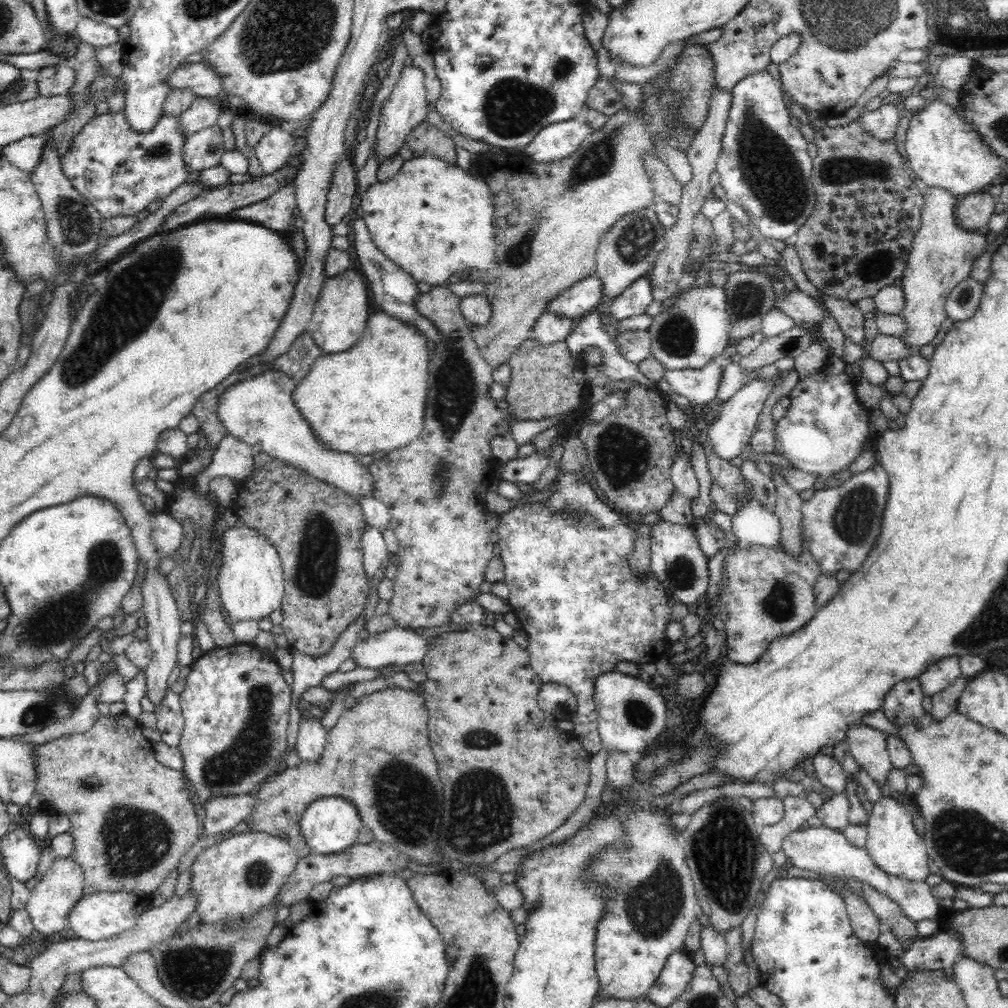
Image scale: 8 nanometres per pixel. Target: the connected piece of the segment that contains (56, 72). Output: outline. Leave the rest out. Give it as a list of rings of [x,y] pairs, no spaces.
[[[60,62],[56,66],[46,66],[38,70],[34,80],[38,88],[38,98],[56,98],[56,96],[66,96],[70,92],[70,86],[74,84],[76,76],[70,64]]]

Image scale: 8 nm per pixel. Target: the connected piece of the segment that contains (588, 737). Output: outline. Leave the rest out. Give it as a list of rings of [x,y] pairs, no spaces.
[[[560,472],[548,500],[514,504],[508,512],[498,514],[496,532],[506,568],[504,584],[510,590],[508,604],[520,618],[522,630],[528,634],[532,668],[544,684],[560,684],[574,694],[578,702],[574,734],[592,756],[600,756],[602,736],[594,704],[594,680],[600,674],[612,672],[616,662],[656,666],[660,658],[666,656],[666,646],[672,644],[666,638],[666,628],[670,622],[676,622],[672,616],[670,594],[652,572],[640,576],[632,570],[630,556],[636,550],[636,530],[630,528],[624,514],[618,514],[598,498],[584,472]]]

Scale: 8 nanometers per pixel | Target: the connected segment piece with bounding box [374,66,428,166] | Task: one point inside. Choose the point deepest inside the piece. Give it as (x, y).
(405, 109)

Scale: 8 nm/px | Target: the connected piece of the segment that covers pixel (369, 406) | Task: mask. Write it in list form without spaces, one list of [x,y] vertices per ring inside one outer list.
[[[374,314],[362,338],[346,352],[320,356],[310,372],[296,384],[292,400],[308,424],[312,436],[326,450],[350,456],[372,456],[374,452],[394,452],[414,442],[424,432],[424,400],[428,394],[428,346],[410,328],[388,314]]]

